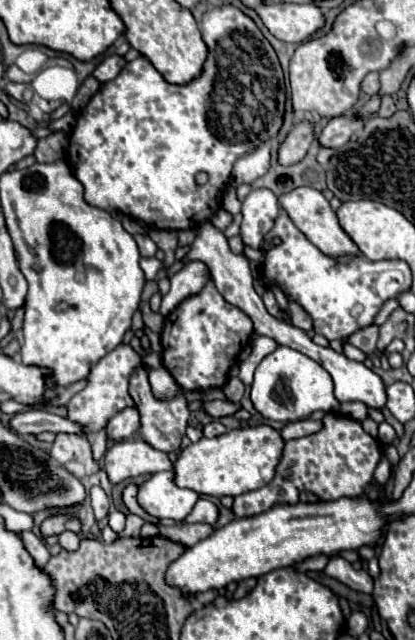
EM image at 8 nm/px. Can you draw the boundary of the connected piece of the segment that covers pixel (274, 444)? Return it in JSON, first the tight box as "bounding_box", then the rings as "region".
{"bounding_box":[173,425,283,497],"region":[[[269,425],[233,429],[213,439],[203,437],[177,455],[173,463],[173,481],[177,487],[193,489],[201,497],[237,497],[247,491],[255,491],[273,479],[281,449],[283,439],[279,431],[271,429]]]}

